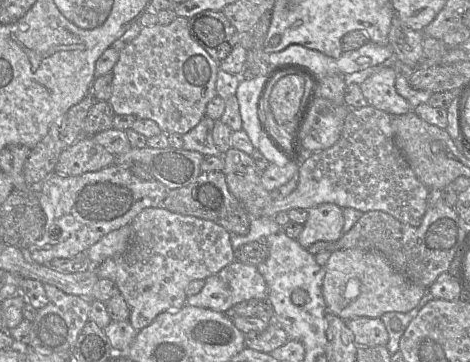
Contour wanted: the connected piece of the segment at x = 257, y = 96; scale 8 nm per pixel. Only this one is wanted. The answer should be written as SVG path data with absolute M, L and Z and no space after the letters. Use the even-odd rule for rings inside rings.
M266 76L241 80L235 94L239 103L242 129L247 133L254 150L258 150L259 147L261 127L258 119L258 107L266 88L266 82Z

